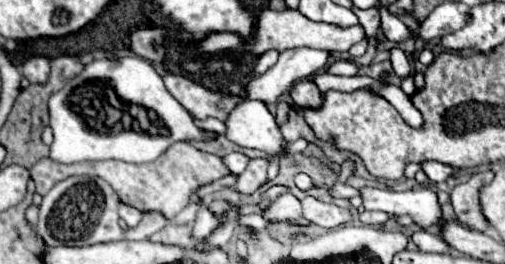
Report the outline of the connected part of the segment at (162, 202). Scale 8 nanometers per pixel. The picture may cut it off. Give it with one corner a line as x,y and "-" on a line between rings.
175,142
167,152
163,152
157,160
147,164
129,164
121,160
101,160
101,162
77,162
77,164
61,164
53,160
41,160
31,168
31,178
35,180
37,192
45,196
59,180
75,174
91,174
107,180
113,190
119,194
121,202
141,210
141,212
161,212
165,218
175,218
189,202
191,196
205,184
211,184
223,176
229,176
231,170
225,166
223,158
217,154
203,152
189,142

